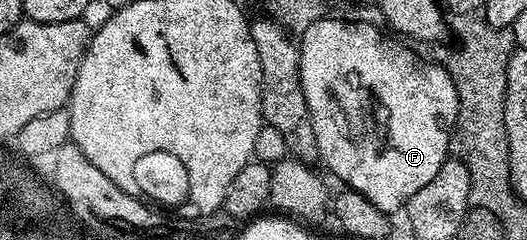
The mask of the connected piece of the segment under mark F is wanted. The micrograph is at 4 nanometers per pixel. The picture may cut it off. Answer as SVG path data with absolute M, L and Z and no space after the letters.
M323 18L315 22L312 26L305 28L300 33L300 39L297 41L298 57L300 58L300 86L304 90L304 102L308 102L308 114L312 114L312 128L316 130L316 142L318 143L318 154L321 163L326 163L325 171L331 172L334 176L339 176L343 180L347 189L364 194L366 198L382 212L391 214L398 209L405 209L406 203L412 198L412 194L416 194L418 190L424 190L424 186L428 186L428 182L432 182L432 178L436 178L436 174L440 174L440 166L444 166L444 162L451 155L450 152L450 136L452 140L452 133L455 131L458 123L458 95L456 94L456 86L452 82L449 71L445 67L442 68L438 64L433 64L430 60L425 60L422 56L417 56L412 49L409 48L409 43L403 42L401 39L395 38L393 35L382 36L382 32L374 24L369 24L366 20L330 20L331 18Z

